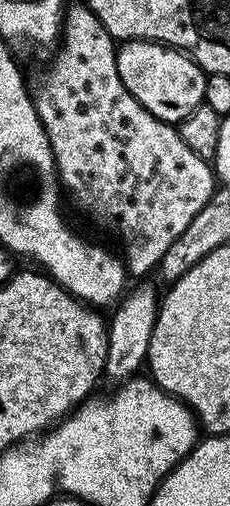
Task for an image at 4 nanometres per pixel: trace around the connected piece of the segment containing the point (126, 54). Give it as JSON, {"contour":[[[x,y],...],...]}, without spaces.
{"contour":[[[131,40],[118,48],[118,69],[128,94],[132,94],[148,114],[166,124],[182,125],[206,102],[207,73],[187,53],[177,48],[147,40]]]}

